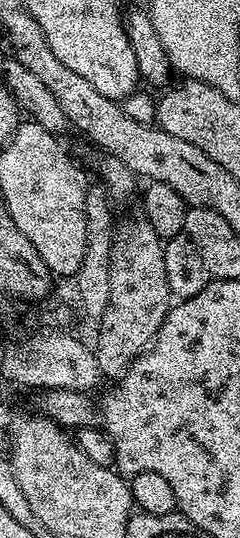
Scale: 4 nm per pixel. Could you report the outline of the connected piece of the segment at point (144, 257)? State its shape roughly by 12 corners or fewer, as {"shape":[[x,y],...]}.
{"shape":[[117,223],[112,293],[92,349],[117,380],[170,311],[164,242]]}

